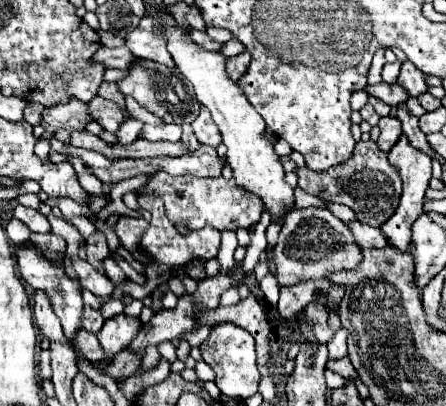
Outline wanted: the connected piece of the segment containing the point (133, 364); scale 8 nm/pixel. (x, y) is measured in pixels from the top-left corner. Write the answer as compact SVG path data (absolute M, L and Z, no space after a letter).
M124 347L124 349L112 359L112 363L104 369L104 373L112 375L112 377L118 381L118 379L124 379L126 375L134 373L140 365L142 365L142 355L136 353L136 351L132 351L132 347Z

